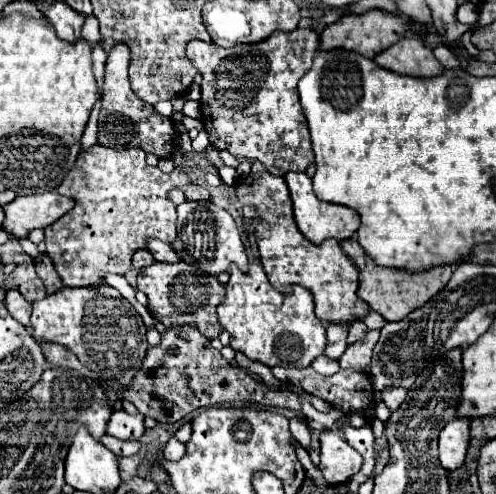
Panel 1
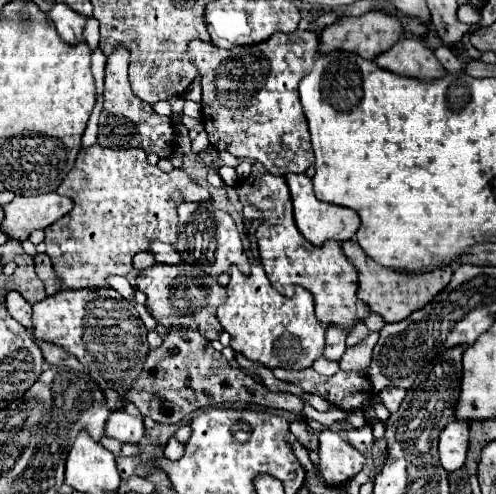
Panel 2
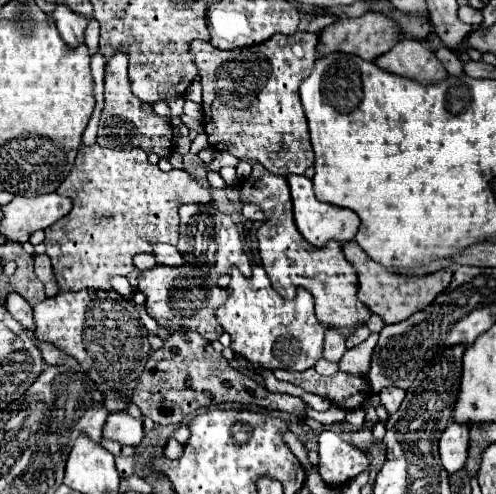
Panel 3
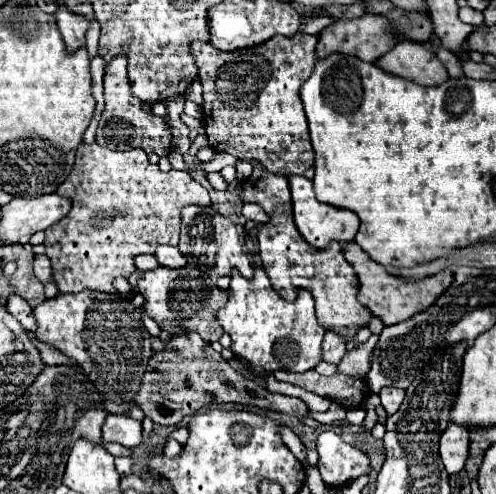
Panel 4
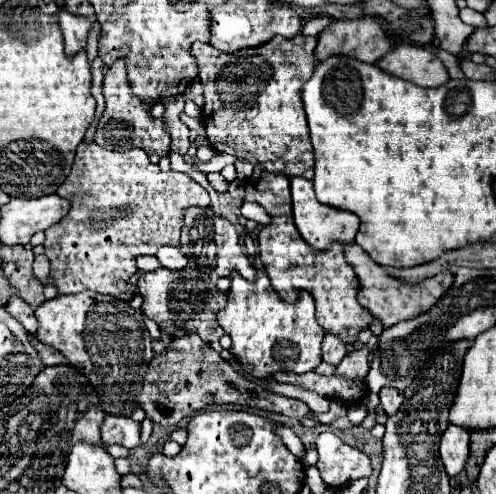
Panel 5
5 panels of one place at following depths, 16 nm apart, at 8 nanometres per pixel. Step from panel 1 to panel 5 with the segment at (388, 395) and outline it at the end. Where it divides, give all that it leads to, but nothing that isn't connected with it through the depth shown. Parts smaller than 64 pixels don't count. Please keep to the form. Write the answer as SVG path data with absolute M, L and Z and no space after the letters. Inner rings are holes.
M382 388L382 392L378 396L380 396L380 404L388 416L396 414L404 400L404 392L396 390L396 388Z

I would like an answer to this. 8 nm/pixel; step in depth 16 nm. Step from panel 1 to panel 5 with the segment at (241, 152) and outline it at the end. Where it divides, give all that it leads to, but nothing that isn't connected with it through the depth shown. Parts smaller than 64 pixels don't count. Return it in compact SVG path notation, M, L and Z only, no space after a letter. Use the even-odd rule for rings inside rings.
M296 34L292 40L282 40L280 36L274 36L272 40L268 40L266 44L262 46L256 46L256 48L246 48L246 50L240 50L240 52L234 52L234 54L228 54L228 52L222 52L218 54L216 48L212 48L210 44L204 44L204 42L196 42L192 44L192 56L196 58L198 62L198 70L200 70L200 82L204 86L204 126L206 126L206 138L210 142L210 146L216 150L216 152L226 152L226 154L232 154L236 158L242 158L242 160L258 160L268 172L274 172L274 174L284 174L284 176L302 176L304 170L312 168L314 166L314 152L312 152L312 144L310 144L310 134L308 134L308 122L306 122L306 114L304 114L304 106L302 106L302 98L300 98L300 90L302 90L302 84L304 80L308 80L312 76L312 70L316 66L316 58L314 58L314 48L316 48L316 38L314 36L304 36L304 34Z

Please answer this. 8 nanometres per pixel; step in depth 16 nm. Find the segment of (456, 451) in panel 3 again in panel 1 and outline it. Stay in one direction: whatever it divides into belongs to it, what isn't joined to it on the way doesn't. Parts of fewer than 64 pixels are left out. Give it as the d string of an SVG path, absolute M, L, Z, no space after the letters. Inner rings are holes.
M456 416L442 428L438 452L440 452L440 464L446 470L456 470L464 464L468 438L470 438L470 420L464 416Z

